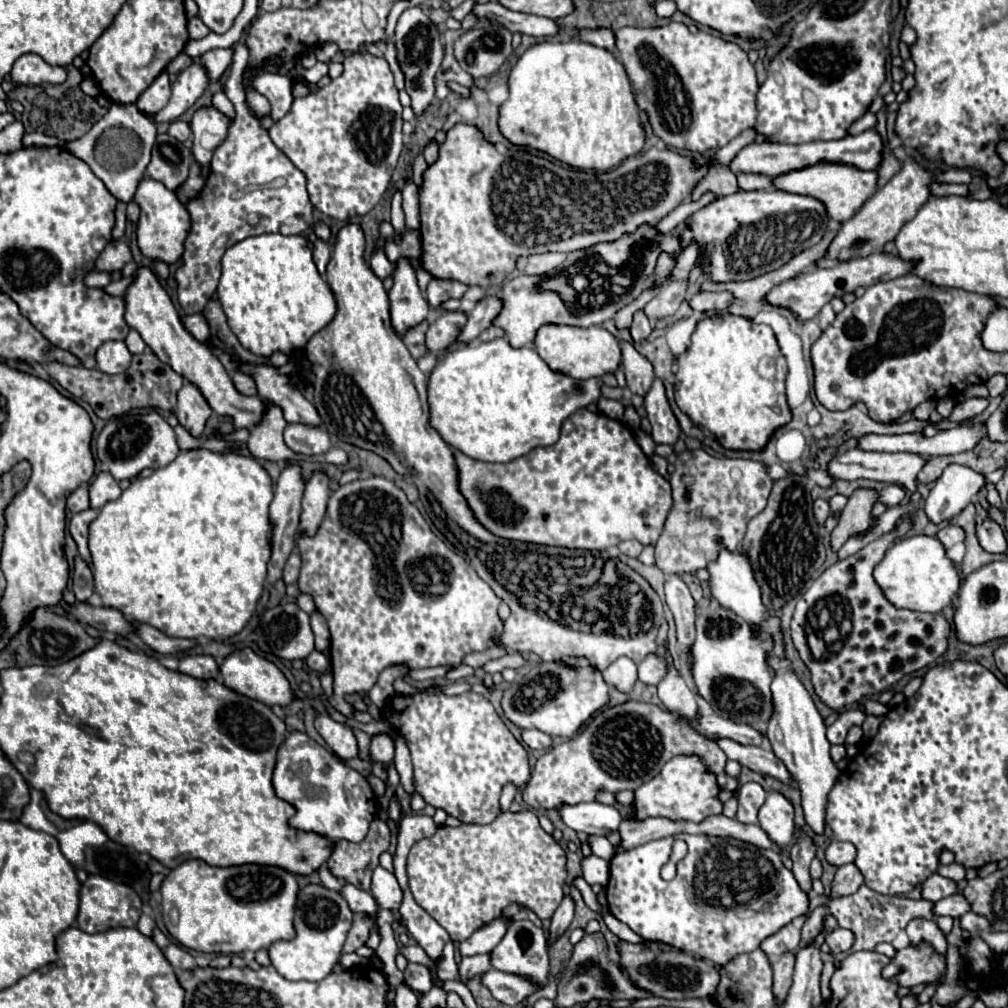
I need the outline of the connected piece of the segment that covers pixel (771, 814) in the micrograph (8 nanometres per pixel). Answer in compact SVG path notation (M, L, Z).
M777 791L769 793L759 809L759 825L769 835L769 839L783 849L793 839L793 805Z

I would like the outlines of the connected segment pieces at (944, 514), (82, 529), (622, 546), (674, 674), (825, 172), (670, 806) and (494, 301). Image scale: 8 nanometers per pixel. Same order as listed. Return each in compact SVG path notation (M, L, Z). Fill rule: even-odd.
M955 463L947 465L925 499L923 509L929 521L939 525L957 517L973 501L975 491L979 491L983 485L985 481L981 473Z
M87 509L87 511L81 511L81 513L75 513L71 517L71 523L69 523L69 533L71 537L75 539L77 547L79 547L79 555L81 559L91 567L91 555L89 555L89 549L87 549L87 537L89 537L89 523L97 517L97 511L95 509Z
M621 541L617 547L623 555L629 555L629 557L639 557L639 553L643 551L643 545L637 541Z
M667 640L665 641L665 648L667 649L665 656L667 657L668 672L657 685L658 697L666 709L693 718L698 713L694 693L674 667Z
M821 163L815 167L807 167L801 171L791 171L787 175L779 175L773 179L773 185L787 193L799 193L799 195L811 195L825 203L827 213L835 221L847 221L851 219L863 203L877 191L877 173L875 171L861 171L857 167L849 165L833 165L833 163Z
M679 755L671 759L657 777L653 777L649 783L641 785L635 791L635 809L637 817L667 817L667 819L685 819L685 821L703 821L705 815L719 815L723 805L717 799L719 785L715 781L715 775L709 773L699 757L695 755Z
M491 295L491 297L485 297L481 299L475 309L469 313L469 319L467 319L467 325L463 327L461 335L459 335L459 341L465 341L465 343L471 343L471 341L477 341L479 333L485 331L493 319L501 313L501 297L499 295Z

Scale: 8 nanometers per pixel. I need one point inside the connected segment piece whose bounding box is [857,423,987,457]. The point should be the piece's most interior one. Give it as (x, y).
(964, 437)

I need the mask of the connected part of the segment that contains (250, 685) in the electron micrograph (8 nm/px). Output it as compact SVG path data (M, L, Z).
M249 647L239 649L239 651L231 653L229 657L225 657L225 661L219 667L219 675L221 675L221 681L225 683L225 687L237 691L239 695L257 699L265 705L281 705L283 707L293 701L293 693L291 693L291 687L289 687L289 681L285 679L285 675L275 667L275 663L271 663L265 657L259 657Z

